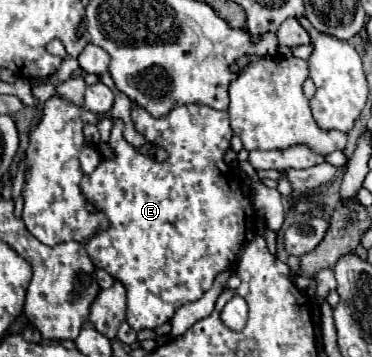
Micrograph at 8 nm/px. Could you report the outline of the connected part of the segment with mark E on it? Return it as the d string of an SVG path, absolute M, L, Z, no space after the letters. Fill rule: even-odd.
M132 104L132 114L130 114L130 116L132 116L132 120L134 120L136 130L138 130L140 134L144 134L146 142L156 144L156 146L160 146L160 148L166 148L168 160L166 160L166 162L158 162L154 156L148 156L148 154L138 152L138 150L136 150L132 144L128 144L128 142L124 140L124 136L122 136L124 122L122 122L122 120L114 120L114 128L112 128L110 142L108 142L108 146L112 148L114 156L112 156L112 158L104 158L104 160L96 166L96 170L94 170L92 174L84 176L82 182L80 182L80 190L82 190L84 198L86 198L88 202L92 202L92 206L96 208L96 212L102 212L102 214L108 218L108 222L110 222L110 226L108 226L106 230L98 230L92 238L88 238L88 240L84 242L84 248L86 248L86 252L88 252L88 256L92 258L92 262L94 262L96 268L106 270L114 280L118 280L118 282L124 284L126 294L128 294L126 322L138 332L138 330L144 330L144 328L152 328L152 330L154 330L154 328L158 328L158 326L170 322L172 316L176 314L176 310L178 310L180 306L184 306L184 304L188 304L188 302L196 302L196 300L212 286L214 278L216 278L220 272L224 272L226 268L230 268L232 262L238 262L238 260L240 260L240 254L244 252L244 248L248 246L248 242L256 236L256 212L254 212L254 206L252 206L250 196L246 194L246 186L244 186L244 182L242 182L240 172L224 162L224 154L230 150L230 140L232 140L232 136L234 136L234 134L232 134L232 128L230 128L230 122L228 122L228 112L226 112L226 110L212 110L210 106L186 104L186 106L176 106L176 108L172 108L172 110L170 110L166 116L162 116L162 118L154 118L154 116L148 114L142 106Z

